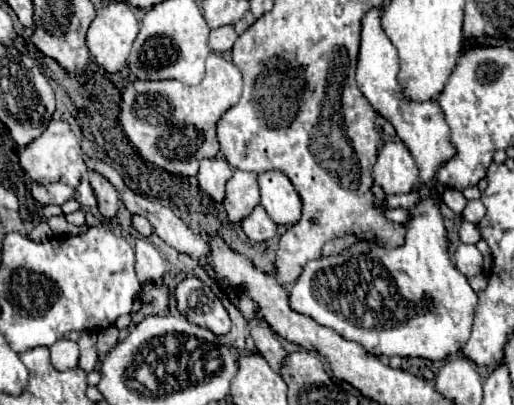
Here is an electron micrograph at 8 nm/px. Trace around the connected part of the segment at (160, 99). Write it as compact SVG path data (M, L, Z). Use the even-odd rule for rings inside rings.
M210 53L206 59L206 75L202 83L196 87L188 87L176 79L166 79L166 81L134 79L132 83L128 83L120 103L120 125L124 133L128 135L130 143L140 151L142 159L146 159L148 163L160 169L166 169L168 173L194 177L200 169L202 159L214 159L218 155L220 147L216 137L216 123L232 105L238 103L240 93L242 93L242 75L238 67L232 61L226 61L222 55Z

